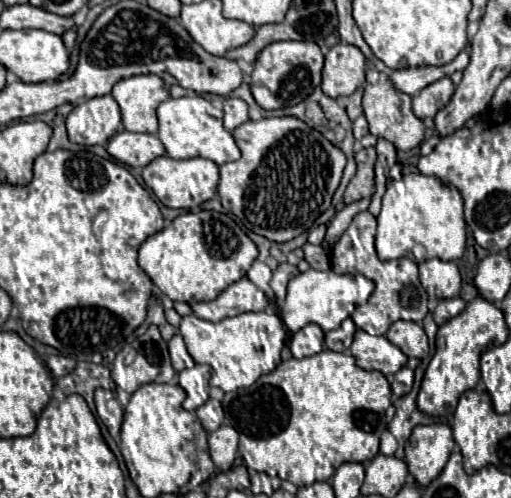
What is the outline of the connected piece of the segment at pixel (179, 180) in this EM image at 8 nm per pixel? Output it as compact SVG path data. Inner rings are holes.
M161 155L143 167L143 181L147 183L147 187L153 189L153 193L165 207L195 209L215 197L219 183L219 167L203 157L171 159L167 155Z

